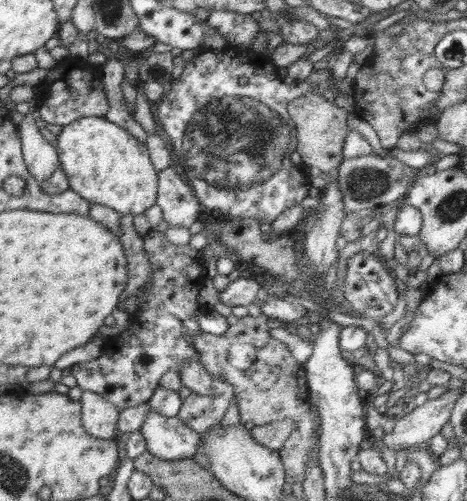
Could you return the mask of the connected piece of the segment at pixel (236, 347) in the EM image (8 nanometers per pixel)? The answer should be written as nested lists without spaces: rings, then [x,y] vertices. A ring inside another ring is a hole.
[[[262,313],[258,317],[236,318],[233,314],[227,317],[230,326],[222,335],[214,335],[204,332],[194,335],[192,347],[198,352],[198,361],[206,368],[212,379],[222,378],[232,384],[234,396],[237,399],[237,406],[240,411],[241,423],[253,421],[256,426],[270,422],[292,418],[296,420],[296,431],[284,441],[284,446],[279,450],[282,465],[285,471],[285,481],[288,483],[303,482],[308,467],[308,453],[311,453],[312,445],[316,444],[316,433],[312,423],[311,405],[308,403],[307,375],[303,364],[292,357],[286,343],[278,341],[268,333],[266,315]]]

